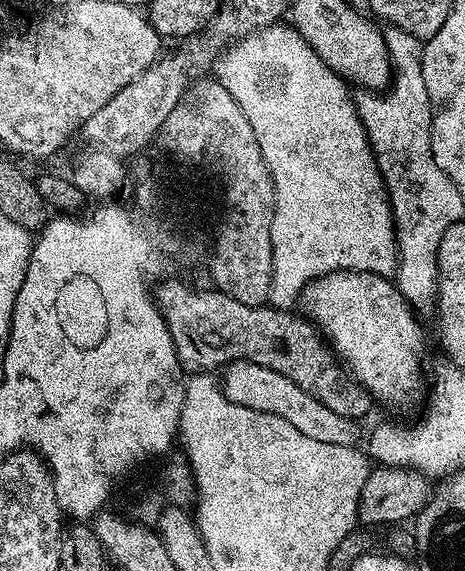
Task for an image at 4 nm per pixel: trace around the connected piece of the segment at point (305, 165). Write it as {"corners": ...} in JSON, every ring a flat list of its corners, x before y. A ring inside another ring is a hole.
{"corners":[[286,22,270,24,261,27,242,39,232,42,220,54,213,64,214,78,229,91,230,96,236,101,245,113,250,128,256,135,257,145,264,157,264,164,271,173,272,189,275,193,275,202,271,212,271,293,269,303,272,307,291,309,300,302,304,287,315,279,325,277,334,271,368,271,374,275,391,277,395,274,397,266,397,244,395,242,395,217,387,197,387,188,383,182,383,174,375,164,375,155,371,151,371,142,359,120,359,111,354,102,347,99,344,80,330,70,319,59,317,53,298,34,295,28]]}

